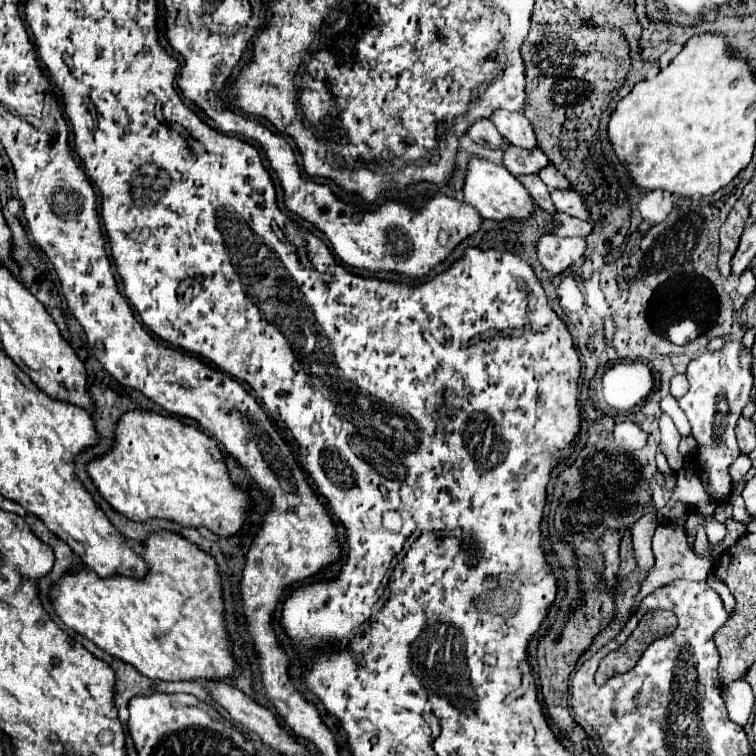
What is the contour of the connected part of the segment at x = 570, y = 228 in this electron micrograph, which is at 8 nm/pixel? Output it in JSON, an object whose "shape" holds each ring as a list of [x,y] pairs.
{"shape":[[[554,213],[554,233],[560,237],[574,237],[582,235],[586,237],[592,231],[590,221],[582,221],[578,217],[570,217],[566,213]]]}

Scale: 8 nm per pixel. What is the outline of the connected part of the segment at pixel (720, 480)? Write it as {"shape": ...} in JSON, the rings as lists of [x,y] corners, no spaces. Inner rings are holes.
{"shape":[[[728,341],[720,351],[700,353],[694,361],[690,361],[686,377],[690,381],[690,391],[678,399],[678,405],[684,409],[692,435],[698,441],[698,451],[692,455],[692,461],[696,461],[694,465],[700,469],[700,481],[710,497],[730,497],[730,465],[740,455],[734,427],[742,417],[742,409],[752,399],[750,351],[744,349],[740,341]]]}

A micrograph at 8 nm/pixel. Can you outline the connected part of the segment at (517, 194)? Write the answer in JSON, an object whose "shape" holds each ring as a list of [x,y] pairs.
{"shape":[[[472,155],[468,161],[462,193],[464,193],[464,201],[470,203],[472,207],[476,207],[480,217],[484,217],[484,219],[494,219],[494,221],[526,219],[528,213],[534,211],[532,197],[528,195],[524,185],[512,173],[508,173],[506,167],[496,165],[488,159],[480,159],[476,155]]]}

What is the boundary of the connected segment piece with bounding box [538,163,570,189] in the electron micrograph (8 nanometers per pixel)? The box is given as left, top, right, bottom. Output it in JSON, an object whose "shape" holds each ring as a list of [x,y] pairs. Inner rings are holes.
{"shape":[[[550,163],[544,169],[540,169],[540,179],[548,185],[548,189],[568,189],[570,183],[564,179],[564,175]]]}

